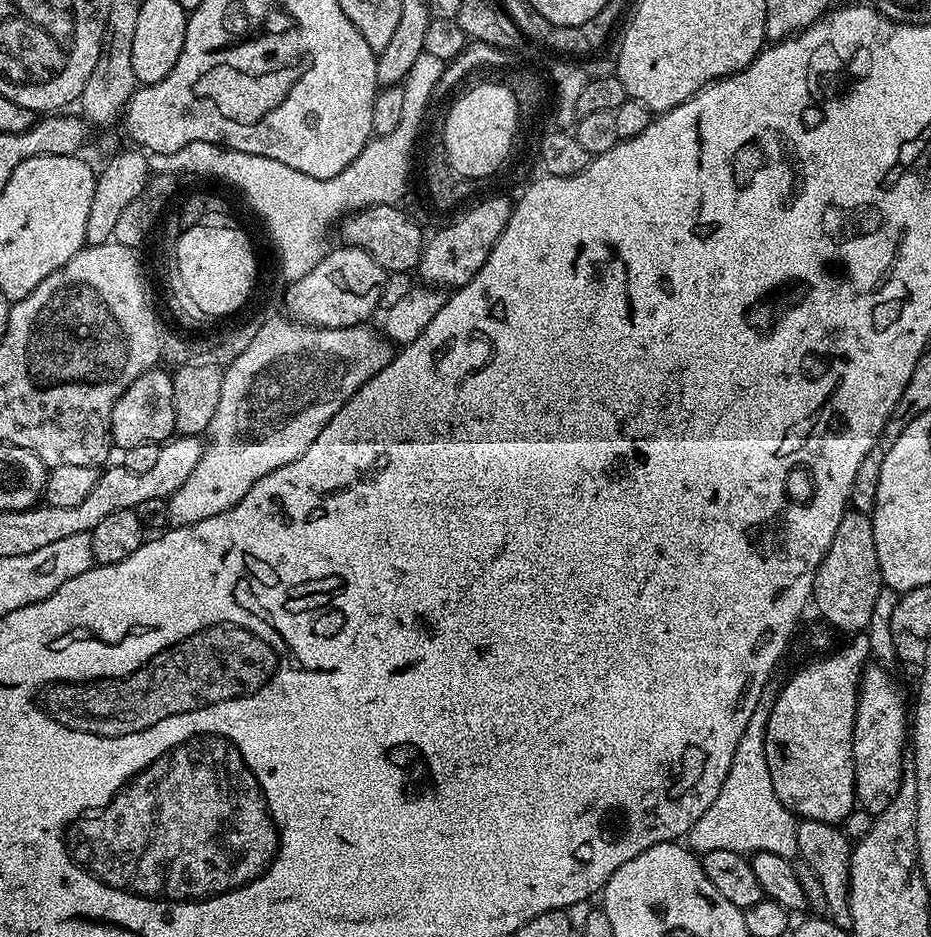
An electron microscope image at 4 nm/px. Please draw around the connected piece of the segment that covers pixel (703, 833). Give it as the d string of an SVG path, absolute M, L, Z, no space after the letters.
M769 682L762 690L762 698L758 698L758 706L754 714L750 714L750 722L746 722L746 730L742 730L742 738L738 738L738 750L734 750L734 762L730 762L730 774L726 774L726 782L722 782L722 790L718 790L718 798L710 802L706 814L694 822L686 837L687 847L697 854L710 850L734 850L745 854L769 852L789 858L798 853L797 817L774 794L774 782L770 782L770 766L766 762L766 730L770 722L770 714L774 710L776 695L781 685Z

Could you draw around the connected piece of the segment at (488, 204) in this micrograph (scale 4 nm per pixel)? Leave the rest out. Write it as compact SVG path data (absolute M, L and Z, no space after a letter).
M492 196L481 204L473 206L469 212L464 212L453 224L440 228L432 237L427 237L420 255L418 272L425 276L427 283L432 286L449 284L449 289L455 290L462 284L468 284L474 274L490 258L502 230L506 230L506 222L510 218L513 201L504 196Z

